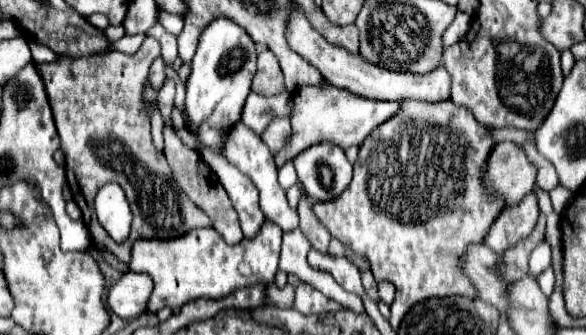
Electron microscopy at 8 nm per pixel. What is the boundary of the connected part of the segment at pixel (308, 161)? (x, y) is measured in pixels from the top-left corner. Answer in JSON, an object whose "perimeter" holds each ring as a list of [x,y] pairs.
{"perimeter":[[[319,142],[293,160],[299,182],[315,200],[337,198],[351,182],[351,162],[341,146]]]}

